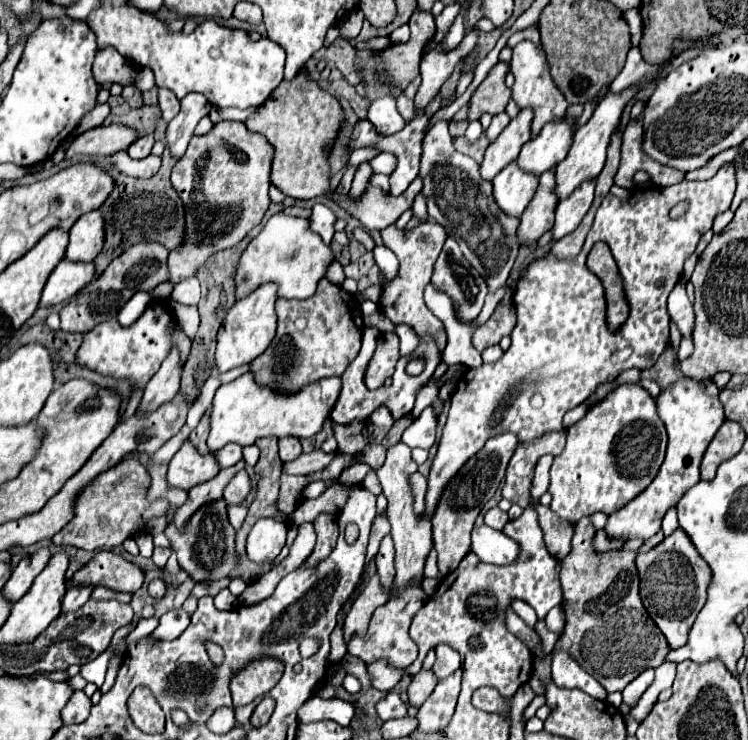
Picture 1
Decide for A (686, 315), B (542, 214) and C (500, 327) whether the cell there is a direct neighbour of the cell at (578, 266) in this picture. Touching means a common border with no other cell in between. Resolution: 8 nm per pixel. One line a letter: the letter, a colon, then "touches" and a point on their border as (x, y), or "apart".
A: touches (667, 298)
B: apart
C: touches (516, 318)

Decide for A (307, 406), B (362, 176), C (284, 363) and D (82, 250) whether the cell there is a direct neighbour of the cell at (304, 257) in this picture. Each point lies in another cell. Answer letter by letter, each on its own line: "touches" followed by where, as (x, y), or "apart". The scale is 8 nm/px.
A: apart
B: apart
C: touches (304, 298)
D: apart

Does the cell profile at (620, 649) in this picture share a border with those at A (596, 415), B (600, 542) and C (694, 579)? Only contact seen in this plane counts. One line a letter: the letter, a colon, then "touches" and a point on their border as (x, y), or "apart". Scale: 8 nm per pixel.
A: touches (580, 518)
B: touches (602, 550)
C: touches (645, 607)

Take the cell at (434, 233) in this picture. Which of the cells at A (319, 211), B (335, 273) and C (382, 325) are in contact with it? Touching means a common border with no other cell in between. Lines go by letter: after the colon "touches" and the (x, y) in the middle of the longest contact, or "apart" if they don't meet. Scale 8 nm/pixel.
A: apart
B: apart
C: touches (386, 316)

